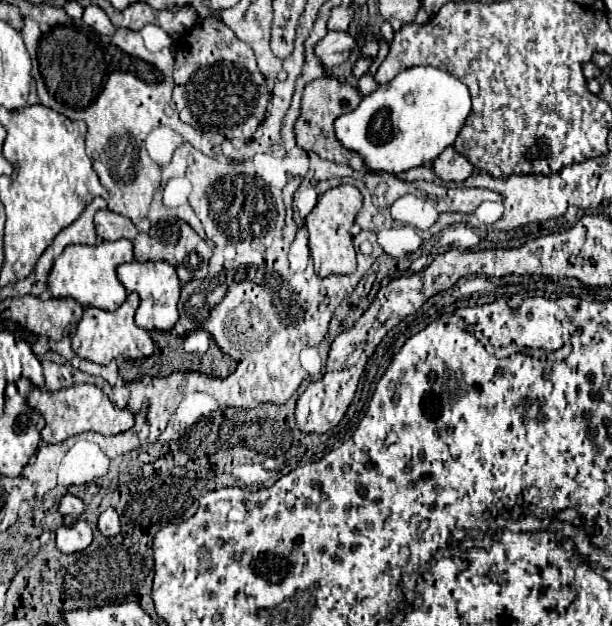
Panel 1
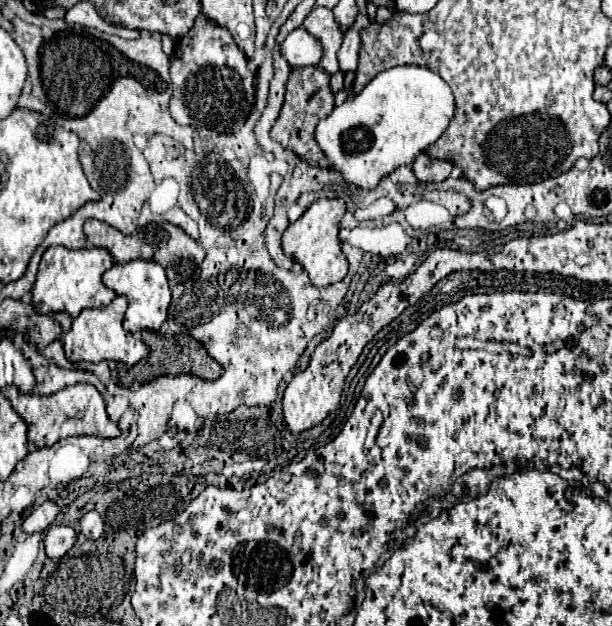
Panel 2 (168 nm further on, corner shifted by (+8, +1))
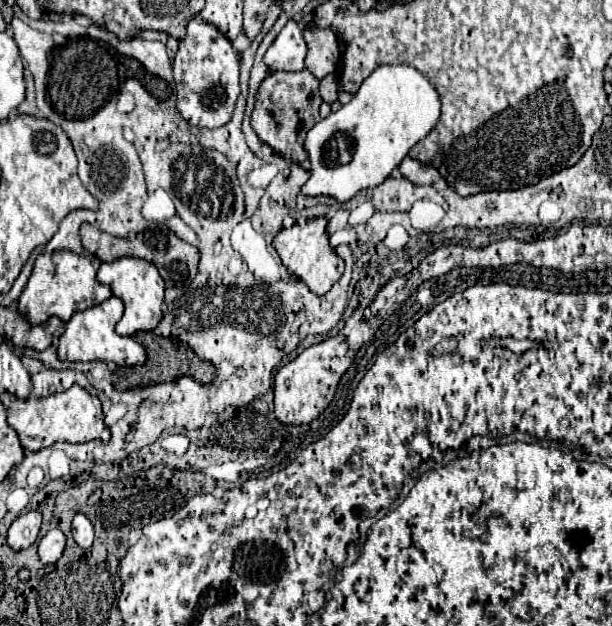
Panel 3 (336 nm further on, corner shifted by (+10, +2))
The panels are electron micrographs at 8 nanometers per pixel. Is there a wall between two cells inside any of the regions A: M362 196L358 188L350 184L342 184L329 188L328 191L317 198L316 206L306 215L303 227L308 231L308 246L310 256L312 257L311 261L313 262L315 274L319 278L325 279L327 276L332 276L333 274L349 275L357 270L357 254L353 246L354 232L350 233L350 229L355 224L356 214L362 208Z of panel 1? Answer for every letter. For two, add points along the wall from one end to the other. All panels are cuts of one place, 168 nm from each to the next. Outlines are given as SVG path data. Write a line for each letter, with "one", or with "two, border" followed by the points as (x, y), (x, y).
A: one

